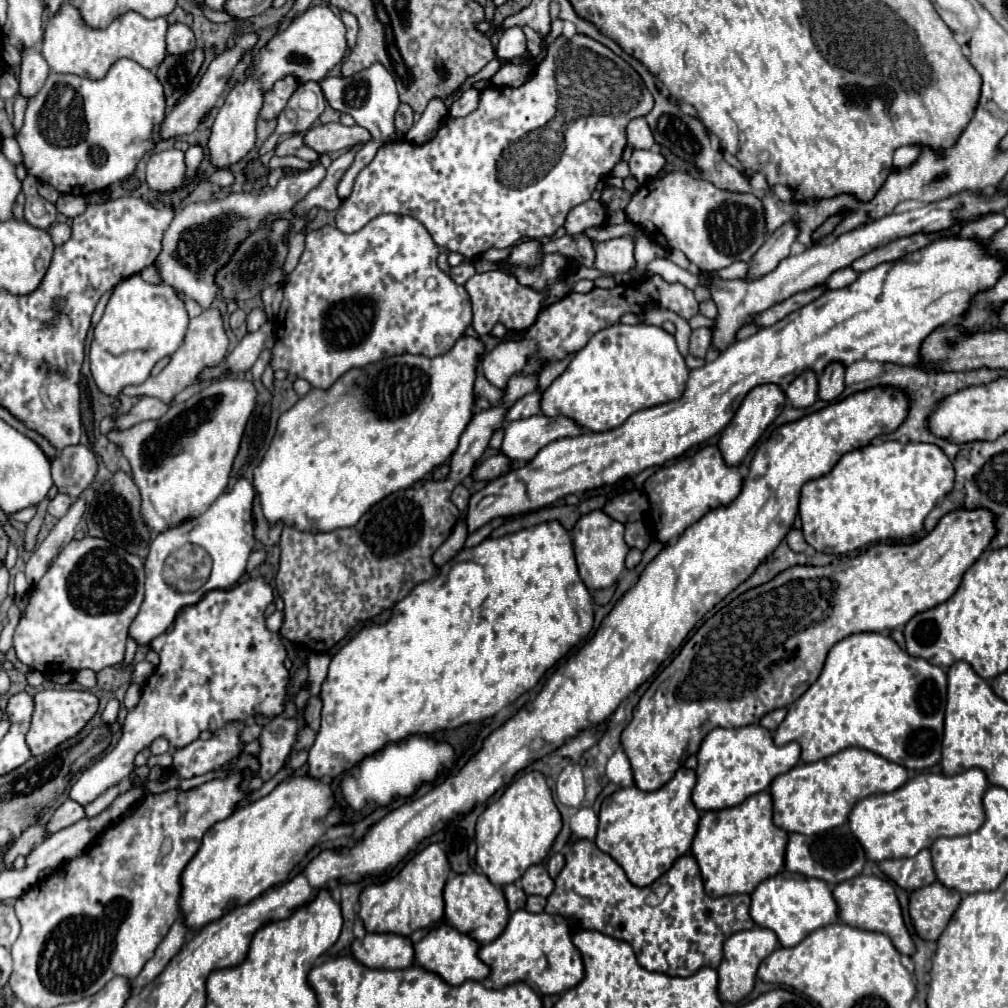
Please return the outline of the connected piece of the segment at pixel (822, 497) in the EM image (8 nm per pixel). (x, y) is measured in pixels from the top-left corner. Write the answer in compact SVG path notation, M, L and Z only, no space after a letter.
M884 441L878 445L866 445L862 449L842 455L836 467L820 477L812 479L802 487L800 497L800 519L804 539L820 553L842 555L860 549L868 543L888 541L888 539L908 539L922 531L926 515L942 501L954 485L954 467L944 451L930 443L898 443Z

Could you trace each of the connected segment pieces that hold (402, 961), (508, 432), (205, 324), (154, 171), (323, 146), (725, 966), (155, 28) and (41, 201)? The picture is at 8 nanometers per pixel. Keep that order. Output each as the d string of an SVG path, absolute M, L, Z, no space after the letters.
M368 933L362 941L356 939L352 943L354 957L372 969L406 969L414 963L414 943L410 937L396 935L396 933Z
M542 413L504 425L502 453L514 461L530 461L552 441L576 437L582 429L568 417L546 417Z
M216 307L204 309L198 317L194 317L190 321L184 345L170 357L170 363L156 375L156 377L148 377L142 385L128 385L122 389L122 393L130 395L130 397L142 397L142 395L150 395L150 397L158 397L166 403L170 403L174 399L174 395L178 395L180 391L184 391L188 385L198 381L198 375L204 367L212 367L218 365L224 355L228 351L228 337L224 331L224 323L222 323L222 315Z
M178 149L154 151L146 165L146 181L152 191L178 191L186 187L192 179L186 177L184 153Z
M326 123L326 125L316 125L304 135L304 143L314 149L316 153L330 153L338 149L348 149L356 143L368 143L370 133L360 127L344 127L342 123Z
M754 927L754 929L740 931L740 933L734 933L732 937L728 937L728 941L724 943L724 957L718 967L720 999L738 1003L744 997L748 997L750 991L754 989L756 969L760 967L760 961L764 961L764 957L768 957L768 953L772 953L772 949L776 949L776 947L778 947L776 933L770 929L764 929L764 927Z
M64 3L54 17L50 17L44 37L42 37L42 55L48 61L54 73L74 73L88 79L102 79L114 61L120 57L134 59L146 69L156 71L156 65L166 57L166 29L168 23L164 17L146 19L136 11L128 11L114 19L106 29L92 29L80 17L80 11L72 3Z
M26 175L26 179L22 181L22 191L26 195L24 219L38 229L48 229L56 221L58 209L54 203L46 201L44 197L38 195L38 185L40 185L40 181L32 175Z

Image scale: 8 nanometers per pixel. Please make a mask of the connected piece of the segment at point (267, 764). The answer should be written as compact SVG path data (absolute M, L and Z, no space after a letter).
M282 715L266 721L264 731L260 735L262 749L256 755L256 759L260 761L262 781L268 781L284 767L284 761L290 755L292 745L296 741L298 729L300 727L296 719L284 719Z

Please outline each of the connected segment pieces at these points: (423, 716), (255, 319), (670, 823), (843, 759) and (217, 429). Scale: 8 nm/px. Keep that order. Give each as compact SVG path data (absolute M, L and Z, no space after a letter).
M542 523L528 529L522 529L512 535L504 535L498 539L486 539L476 547L462 549L454 559L450 559L446 565L440 567L440 573L428 581L422 581L404 597L404 601L398 601L392 607L390 619L384 625L366 625L362 627L334 657L328 669L328 677L324 679L324 703L322 703L322 721L320 729L316 733L316 739L308 751L308 775L312 779L332 779L342 773L346 773L352 765L362 761L364 757L380 751L384 745L402 741L410 735L432 735L436 731L444 729L456 729L466 723L478 723L486 717L496 715L500 709L516 701L522 693L530 691L562 655L566 655L576 643L580 643L592 629L594 623L594 609L592 609L592 597L586 589L586 585L580 581L574 549L568 531L560 523Z
M254 309L248 313L248 331L258 331L266 323L266 313L262 309Z
M678 769L658 791L646 793L632 785L618 789L604 799L596 845L620 863L636 887L648 887L690 849L700 819L700 813L692 803L694 785L696 773L692 769Z
M850 747L838 751L816 763L800 763L784 775L778 775L770 793L774 799L774 825L788 833L822 833L834 827L840 827L848 821L852 807L872 795L872 793L890 793L904 785L908 773L902 765L896 765L868 749Z
M220 379L208 387L204 387L200 393L192 395L188 401L172 403L170 409L160 417L152 421L142 421L126 431L108 431L106 437L114 441L124 457L130 461L132 477L136 481L136 487L140 489L140 513L144 517L144 523L156 531L162 533L166 529L172 529L176 525L182 525L184 521L200 517L228 487L232 461L238 453L238 445L244 433L244 427L248 423L250 413L256 405L256 389L246 379Z

